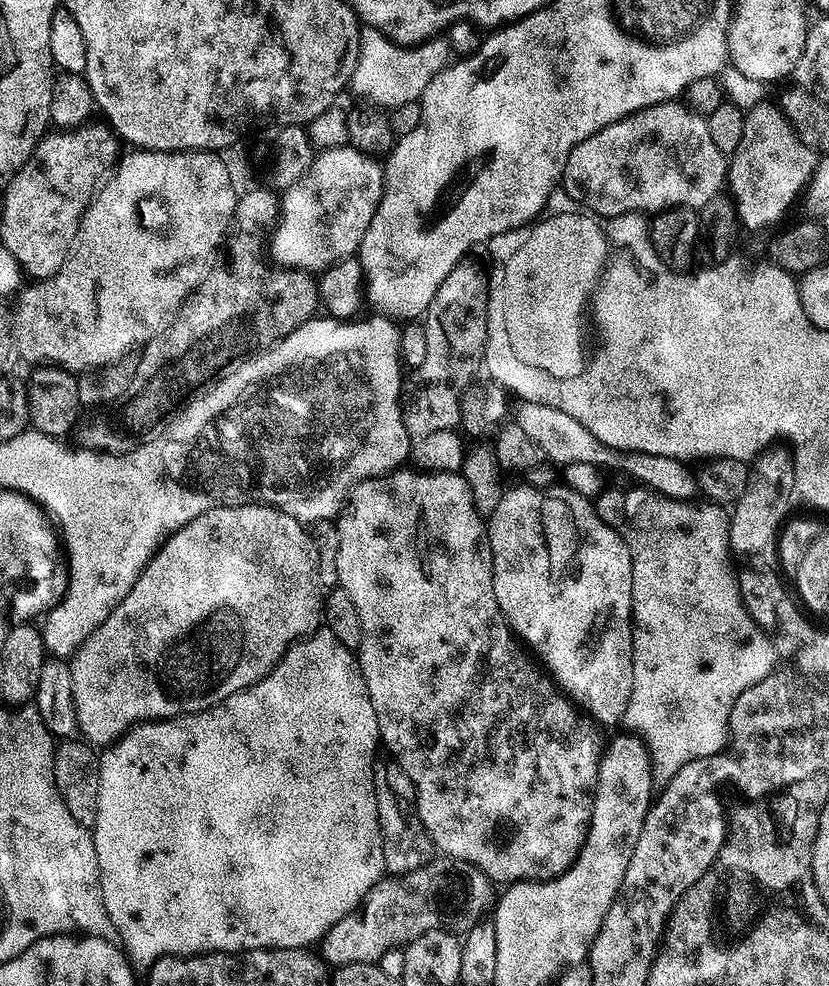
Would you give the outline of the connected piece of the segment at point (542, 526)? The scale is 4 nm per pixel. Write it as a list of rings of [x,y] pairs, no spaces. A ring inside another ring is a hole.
[[[520,482],[517,488],[508,488],[504,497],[498,502],[494,514],[487,521],[486,535],[492,551],[492,581],[494,582],[494,598],[498,598],[498,606],[508,627],[535,655],[539,663],[550,673],[557,685],[597,724],[619,725],[626,714],[626,702],[630,702],[630,694],[634,690],[634,666],[632,665],[632,551],[628,549],[627,539],[617,529],[606,526],[602,518],[598,518],[593,501],[589,497],[578,494],[573,488],[555,486],[535,488],[527,482]]]

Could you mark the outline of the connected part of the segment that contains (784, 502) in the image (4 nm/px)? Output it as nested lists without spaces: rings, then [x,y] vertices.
[[[769,446],[751,461],[748,469],[746,490],[738,499],[730,512],[728,526],[728,546],[736,552],[764,552],[773,547],[780,535],[780,529],[788,520],[788,507],[794,501],[796,475],[791,451],[787,447]]]

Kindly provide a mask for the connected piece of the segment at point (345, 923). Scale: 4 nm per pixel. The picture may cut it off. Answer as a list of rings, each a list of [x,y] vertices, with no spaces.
[[[443,854],[429,858],[417,869],[399,874],[388,874],[379,880],[365,896],[362,910],[351,912],[349,916],[343,916],[338,922],[334,922],[334,926],[330,926],[324,939],[319,941],[318,955],[333,969],[347,964],[375,964],[383,961],[383,956],[391,948],[403,949],[411,940],[427,932],[443,930],[453,934],[463,934],[489,915],[494,904],[492,888],[494,889],[493,881],[470,862],[455,860],[454,857]]]

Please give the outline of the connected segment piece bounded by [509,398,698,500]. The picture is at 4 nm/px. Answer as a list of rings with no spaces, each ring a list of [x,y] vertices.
[[[515,399],[509,405],[511,421],[520,426],[530,438],[533,438],[545,457],[557,466],[568,467],[579,463],[587,463],[607,470],[624,472],[634,479],[651,486],[651,491],[659,495],[674,497],[676,500],[693,499],[698,492],[695,473],[683,461],[666,458],[665,455],[645,454],[641,451],[620,451],[607,447],[595,438],[586,426],[582,426],[576,418],[566,414],[557,407],[546,406],[545,403]]]

